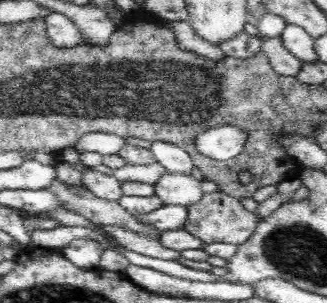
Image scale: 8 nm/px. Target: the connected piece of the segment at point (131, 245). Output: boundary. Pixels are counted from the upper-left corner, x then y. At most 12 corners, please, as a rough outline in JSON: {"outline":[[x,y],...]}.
{"outline":[[101,225],[119,246],[132,252],[171,261],[178,250],[158,239],[124,227]]}

